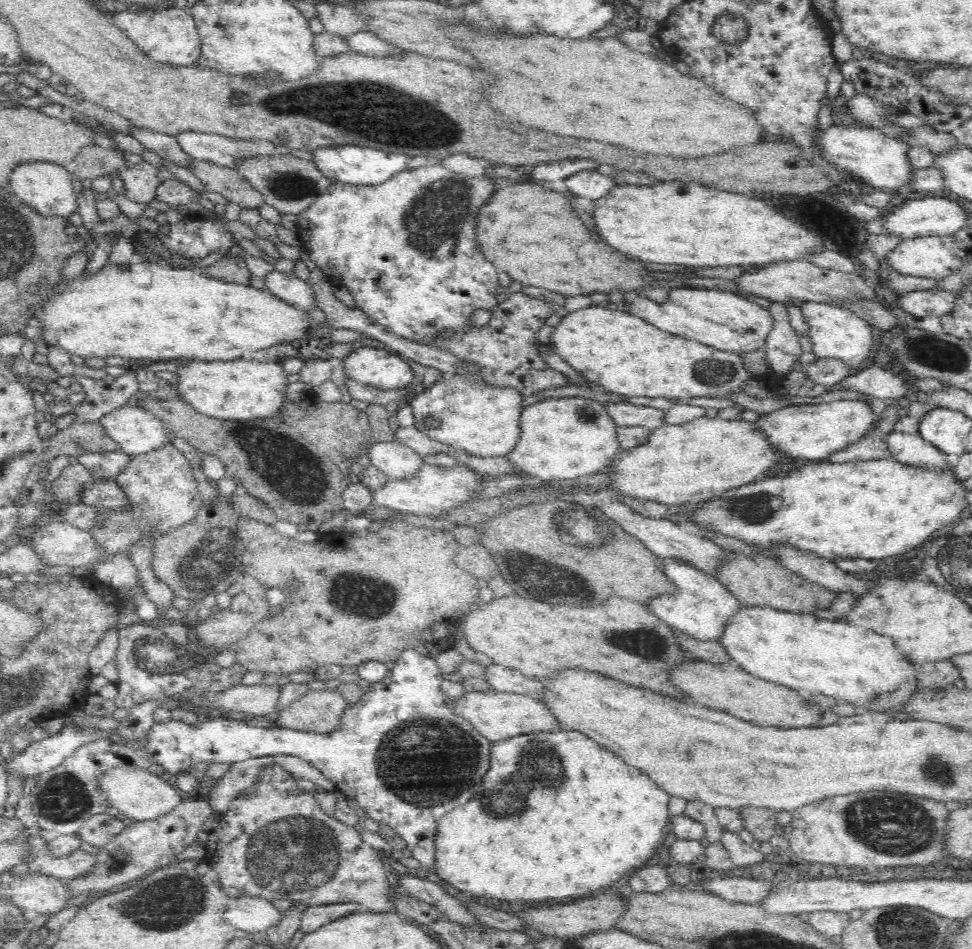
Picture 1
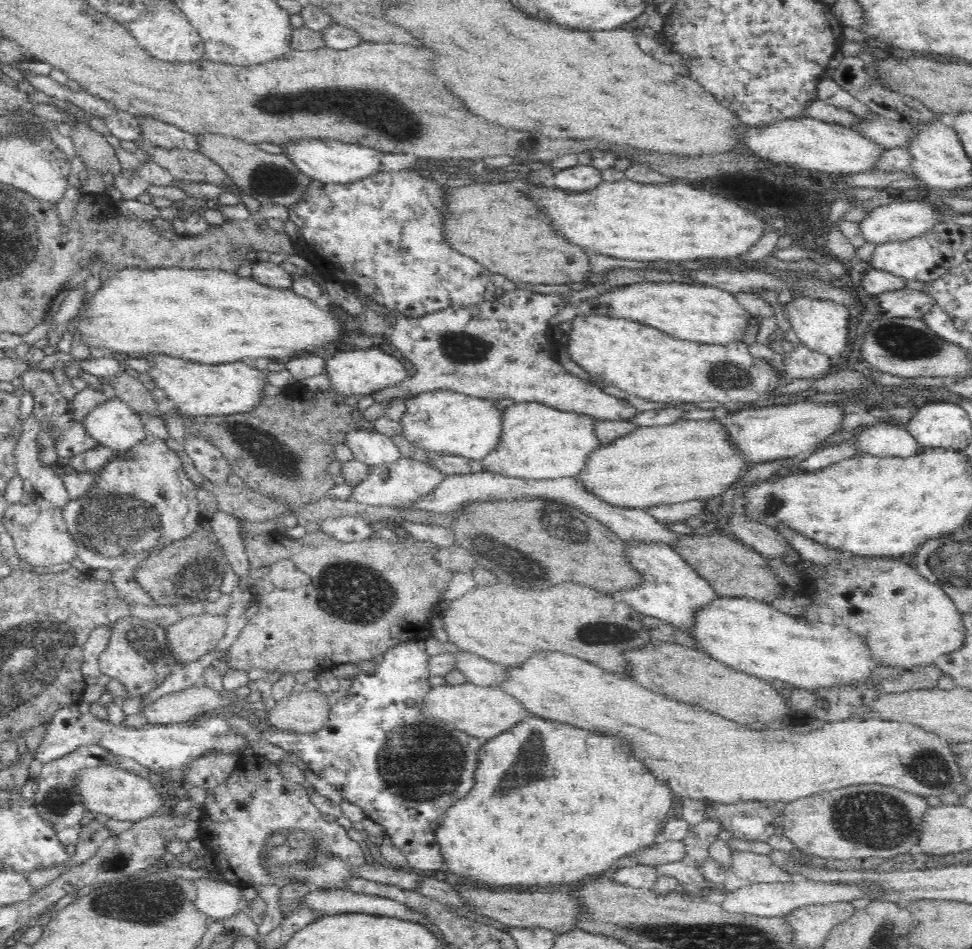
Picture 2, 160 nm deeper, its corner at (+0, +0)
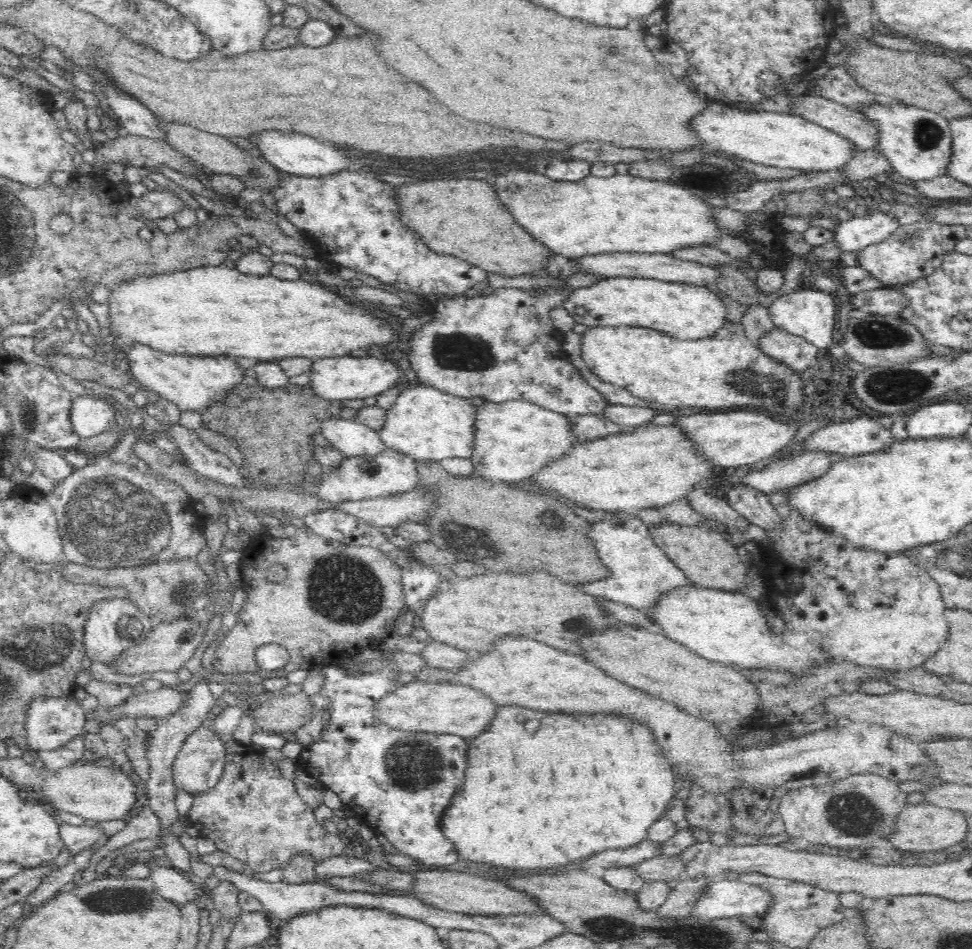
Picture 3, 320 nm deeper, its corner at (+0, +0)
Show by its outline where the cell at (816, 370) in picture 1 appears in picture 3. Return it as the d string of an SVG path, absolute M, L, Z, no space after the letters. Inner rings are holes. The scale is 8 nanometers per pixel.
M774 327L758 339L760 350L768 357L786 365L794 373L803 373L816 364L818 348L804 338Z

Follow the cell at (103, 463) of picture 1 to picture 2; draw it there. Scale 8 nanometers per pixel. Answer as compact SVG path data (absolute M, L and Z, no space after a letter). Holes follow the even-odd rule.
M31 369L20 379L23 381L23 391L30 392L34 397L33 414L43 423L42 428L51 426L52 438L55 441L55 447L61 463L69 458L78 456L78 454L82 454L82 452L86 452L86 450L94 450L94 448L100 446L100 443L92 438L92 435L88 434L84 425L74 420L73 402L66 400L60 393L58 384L53 376L50 375L50 372Z

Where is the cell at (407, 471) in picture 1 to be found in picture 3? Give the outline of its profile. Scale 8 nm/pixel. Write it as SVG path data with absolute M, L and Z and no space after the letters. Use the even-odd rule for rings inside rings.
M356 420L326 422L322 436L347 457L374 457L388 449L377 430Z

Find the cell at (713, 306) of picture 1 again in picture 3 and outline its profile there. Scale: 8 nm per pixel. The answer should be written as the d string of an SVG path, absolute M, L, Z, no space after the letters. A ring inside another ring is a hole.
M610 277L580 287L563 304L576 323L641 326L670 335L678 340L698 341L717 336L726 321L726 304L705 286L664 282L653 278Z

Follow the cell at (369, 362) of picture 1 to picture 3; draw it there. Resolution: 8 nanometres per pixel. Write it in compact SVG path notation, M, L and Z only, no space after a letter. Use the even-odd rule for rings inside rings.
M358 354L358 356L330 357L314 359L309 387L318 391L327 401L349 402L352 399L376 397L381 392L392 388L400 378L396 362L384 360L380 354Z

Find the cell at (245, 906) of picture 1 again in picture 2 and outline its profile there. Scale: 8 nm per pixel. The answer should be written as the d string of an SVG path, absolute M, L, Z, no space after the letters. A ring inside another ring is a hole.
M193 880L198 888L198 900L194 905L213 919L228 920L236 914L248 914L252 910L250 900L244 898L239 887L214 880Z

